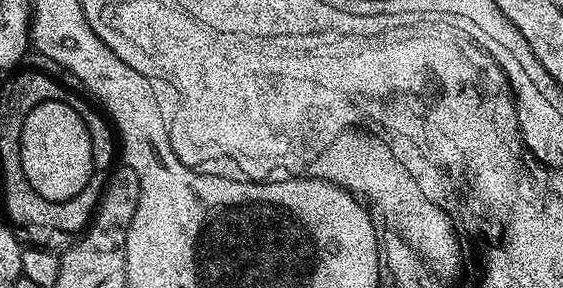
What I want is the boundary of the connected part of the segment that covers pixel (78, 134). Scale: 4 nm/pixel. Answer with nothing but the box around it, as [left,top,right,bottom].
[20,101,92,202]

